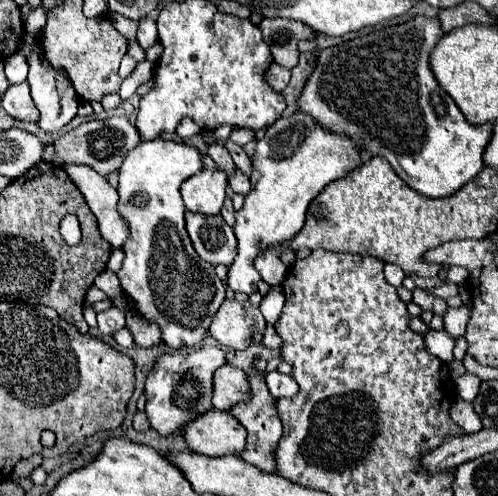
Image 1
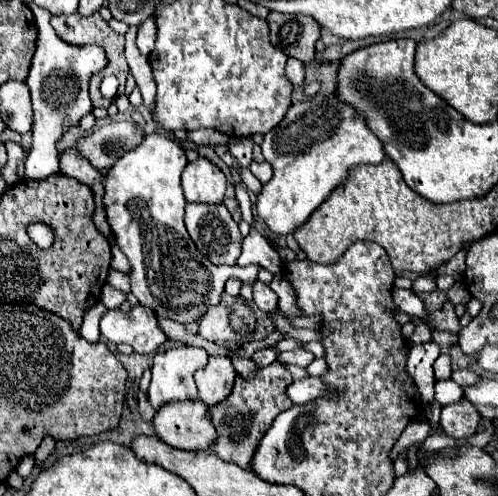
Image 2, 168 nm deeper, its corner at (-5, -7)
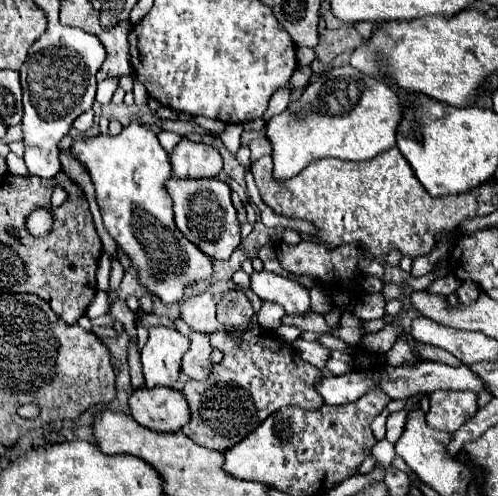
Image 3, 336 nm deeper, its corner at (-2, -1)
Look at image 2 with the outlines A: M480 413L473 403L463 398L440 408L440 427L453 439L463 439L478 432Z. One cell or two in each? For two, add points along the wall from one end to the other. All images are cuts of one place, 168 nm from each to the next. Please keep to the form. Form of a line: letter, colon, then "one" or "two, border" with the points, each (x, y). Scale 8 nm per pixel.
A: one

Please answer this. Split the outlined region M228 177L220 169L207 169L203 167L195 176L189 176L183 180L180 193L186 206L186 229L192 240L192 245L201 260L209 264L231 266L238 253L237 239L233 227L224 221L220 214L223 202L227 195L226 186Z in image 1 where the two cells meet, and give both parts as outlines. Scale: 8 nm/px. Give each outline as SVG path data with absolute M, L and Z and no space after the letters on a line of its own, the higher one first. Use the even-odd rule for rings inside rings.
M203 167L195 176L189 176L180 186L187 211L206 216L220 214L228 184L228 177L220 169Z
M186 211L186 229L201 260L209 264L231 266L238 253L233 227L221 214L206 216Z

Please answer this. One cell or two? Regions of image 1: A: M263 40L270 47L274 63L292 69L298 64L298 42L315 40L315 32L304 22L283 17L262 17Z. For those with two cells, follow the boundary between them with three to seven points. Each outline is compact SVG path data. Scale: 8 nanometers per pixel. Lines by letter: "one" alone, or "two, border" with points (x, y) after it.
A: one

